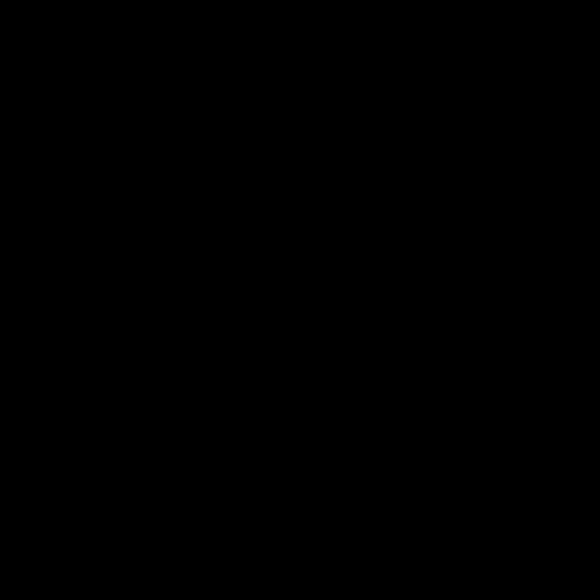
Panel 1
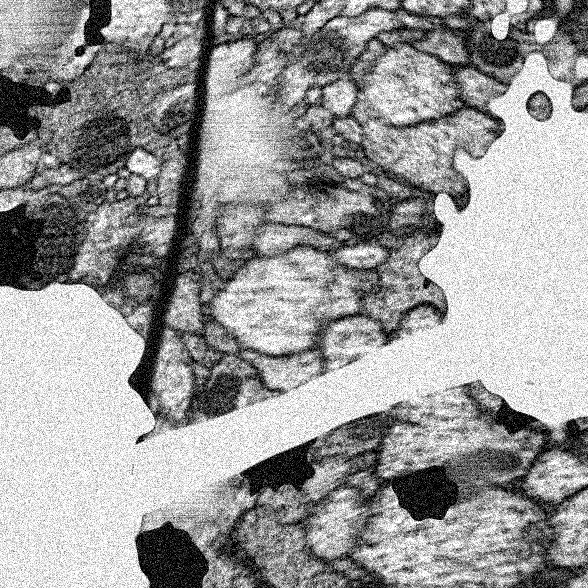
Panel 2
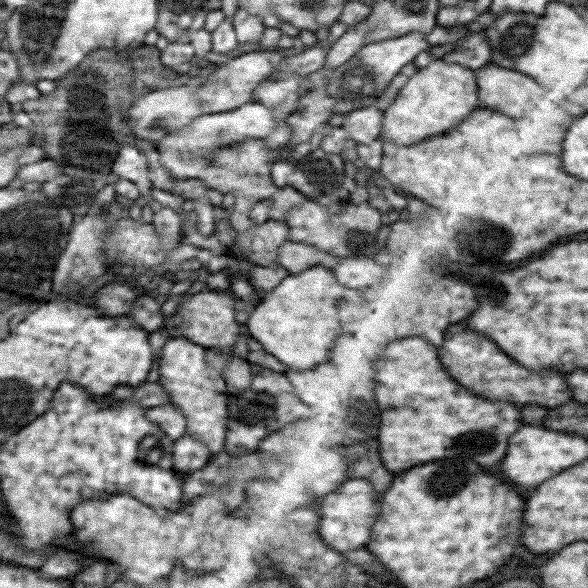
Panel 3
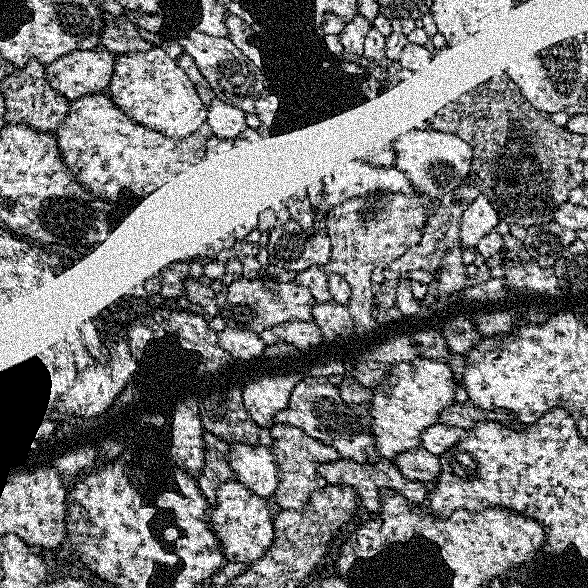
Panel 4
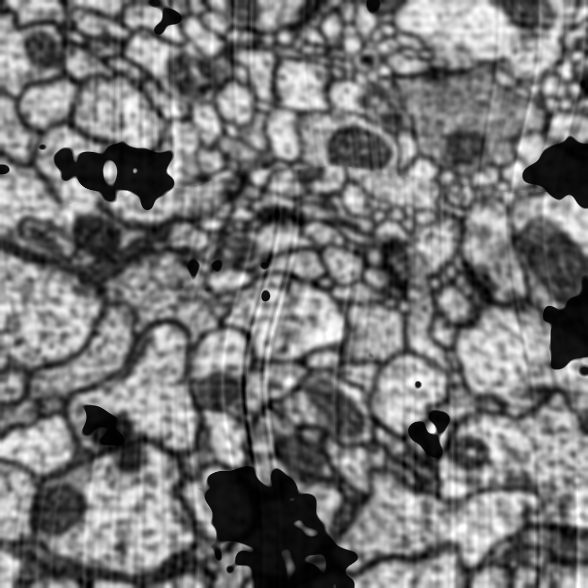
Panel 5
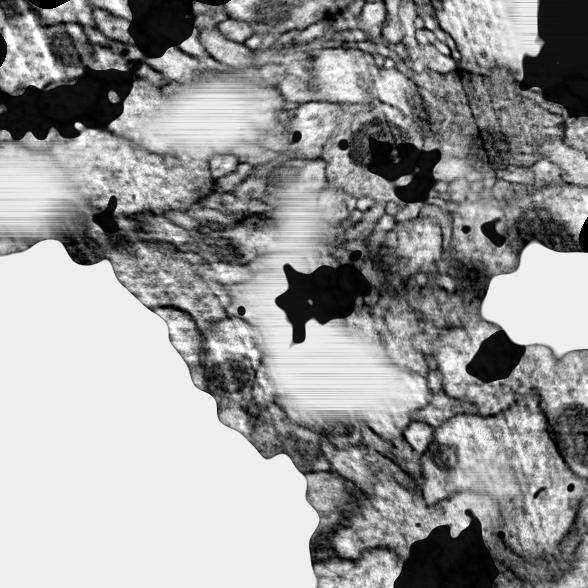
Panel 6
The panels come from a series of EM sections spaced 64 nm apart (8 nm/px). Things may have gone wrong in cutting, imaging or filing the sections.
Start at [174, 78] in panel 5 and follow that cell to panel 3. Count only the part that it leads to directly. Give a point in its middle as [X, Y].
[355, 84]

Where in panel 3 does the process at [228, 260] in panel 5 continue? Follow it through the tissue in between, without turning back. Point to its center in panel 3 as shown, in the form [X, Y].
[345, 231]

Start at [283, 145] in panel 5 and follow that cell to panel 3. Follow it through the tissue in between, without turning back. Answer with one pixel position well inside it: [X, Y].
[186, 154]

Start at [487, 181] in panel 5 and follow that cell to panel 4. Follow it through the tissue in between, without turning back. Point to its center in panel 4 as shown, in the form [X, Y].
[573, 218]

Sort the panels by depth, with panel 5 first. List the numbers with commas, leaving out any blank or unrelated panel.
5, 6, 2, 4, 3

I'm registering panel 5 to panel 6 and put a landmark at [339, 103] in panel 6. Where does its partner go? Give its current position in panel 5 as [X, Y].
[309, 113]

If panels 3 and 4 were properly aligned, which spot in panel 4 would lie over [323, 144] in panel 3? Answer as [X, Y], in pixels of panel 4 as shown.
[287, 214]

